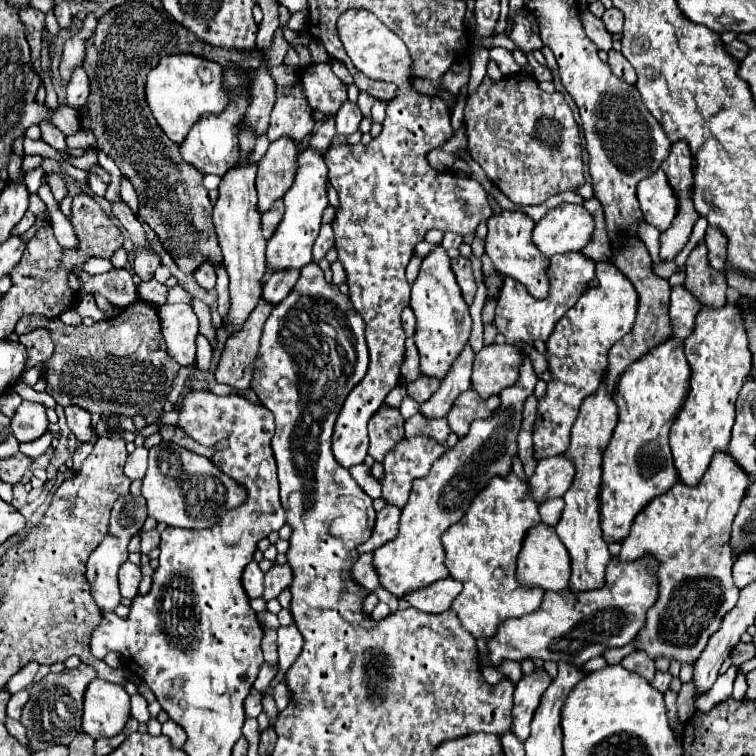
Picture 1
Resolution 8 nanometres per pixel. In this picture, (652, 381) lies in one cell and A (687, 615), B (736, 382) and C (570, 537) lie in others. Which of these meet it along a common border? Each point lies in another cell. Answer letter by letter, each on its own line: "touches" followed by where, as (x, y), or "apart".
A: touches (643, 509)
B: touches (681, 405)
C: touches (601, 469)

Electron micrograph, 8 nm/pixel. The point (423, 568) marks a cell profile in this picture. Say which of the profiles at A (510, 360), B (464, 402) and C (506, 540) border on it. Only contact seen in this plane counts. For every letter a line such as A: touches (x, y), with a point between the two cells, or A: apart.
A: touches (517, 377)
B: touches (483, 418)
C: touches (461, 518)

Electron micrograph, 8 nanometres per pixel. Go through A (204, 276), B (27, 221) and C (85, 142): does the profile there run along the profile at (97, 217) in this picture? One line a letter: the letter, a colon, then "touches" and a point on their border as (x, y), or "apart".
A: apart
B: apart
C: apart

